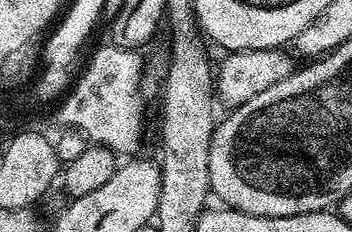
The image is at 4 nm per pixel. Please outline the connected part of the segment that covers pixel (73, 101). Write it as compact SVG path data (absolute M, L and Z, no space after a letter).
M118 44L103 45L92 55L79 82L75 81L62 98L59 121L88 133L94 144L122 151L134 147L143 129L143 57L142 52Z

